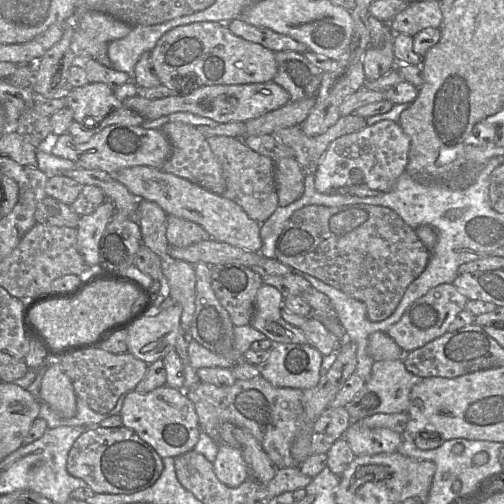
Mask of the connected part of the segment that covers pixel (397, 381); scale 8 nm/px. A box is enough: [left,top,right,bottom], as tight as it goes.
[346,359,423,424]

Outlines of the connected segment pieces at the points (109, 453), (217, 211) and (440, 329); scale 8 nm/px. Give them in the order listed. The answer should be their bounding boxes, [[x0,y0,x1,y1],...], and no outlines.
[[68,425,163,494],[109,166,262,252],[387,284,468,353]]

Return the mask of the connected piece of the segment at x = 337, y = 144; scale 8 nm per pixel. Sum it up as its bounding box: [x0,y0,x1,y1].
[315,120,410,194]

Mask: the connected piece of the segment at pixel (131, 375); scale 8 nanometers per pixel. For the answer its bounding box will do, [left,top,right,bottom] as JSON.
[59,348,148,412]

